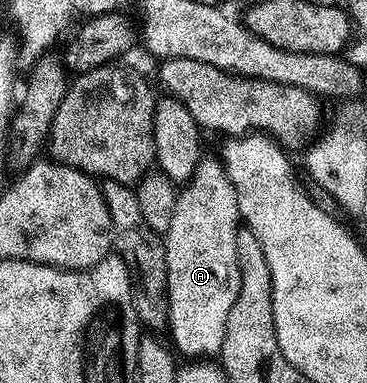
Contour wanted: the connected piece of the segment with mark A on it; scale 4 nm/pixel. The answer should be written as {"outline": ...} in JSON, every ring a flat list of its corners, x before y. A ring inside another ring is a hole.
{"outline":[[217,160,201,161,186,188,178,194,176,212,172,215,172,227,168,227,164,235,170,308,169,340,179,354,182,352,188,357,186,359,210,359,213,358,210,357,213,353,214,356,221,354,224,331,228,327,228,311,232,311,232,303,236,303,236,295,240,291,240,267,236,259,236,235,240,228,240,218,236,191]]}

